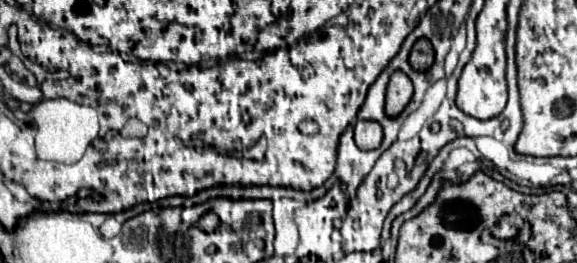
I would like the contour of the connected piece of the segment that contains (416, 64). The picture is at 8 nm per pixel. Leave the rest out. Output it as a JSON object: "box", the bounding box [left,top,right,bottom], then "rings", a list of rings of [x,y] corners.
{"box":[410,39,434,72],"rings":[[[419,39],[410,52],[410,64],[418,72],[428,72],[428,68],[434,64],[434,48],[429,40]]]}

